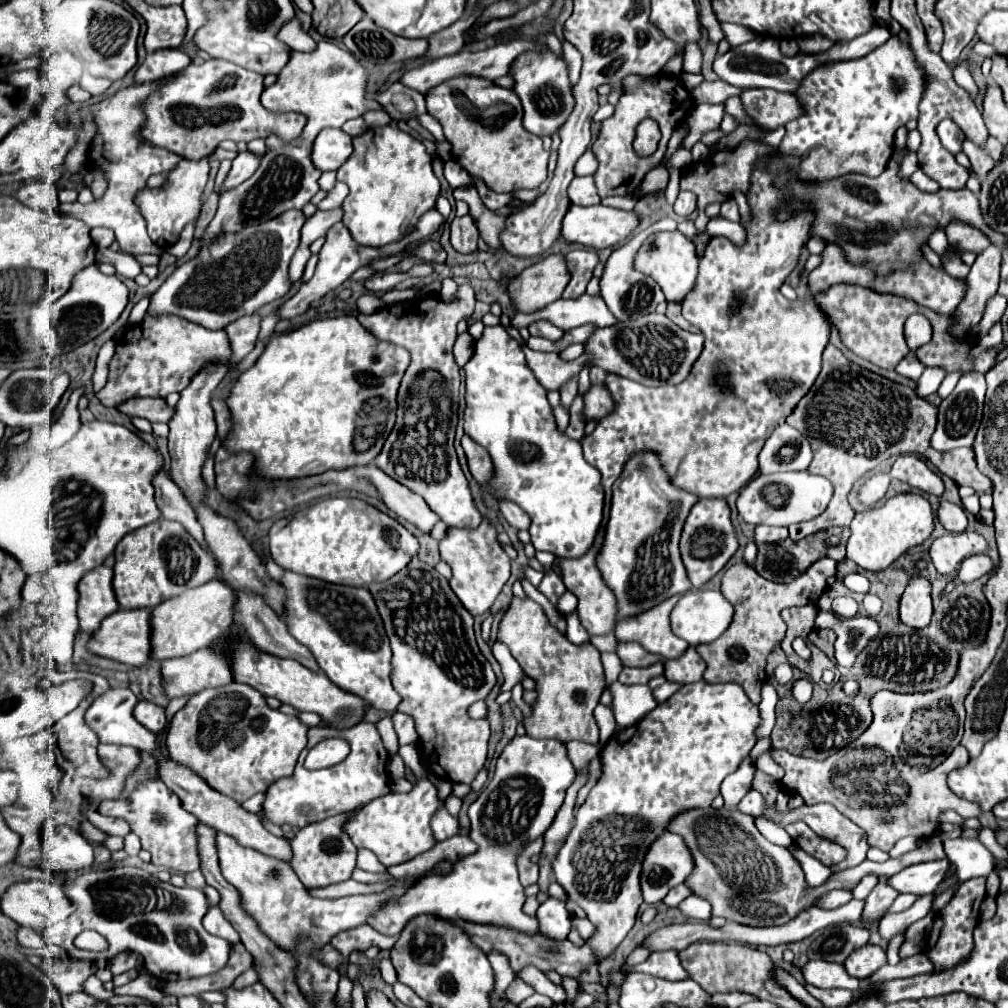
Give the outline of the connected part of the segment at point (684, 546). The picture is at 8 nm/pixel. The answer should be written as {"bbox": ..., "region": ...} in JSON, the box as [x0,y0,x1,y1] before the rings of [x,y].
{"bbox":[681,498,739,588],"region":[[[707,498],[699,500],[685,522],[683,536],[681,536],[681,556],[683,564],[687,568],[687,574],[691,578],[691,584],[695,588],[701,588],[705,582],[709,582],[737,552],[739,542],[735,536],[735,528],[731,524],[731,510],[725,498]]]}

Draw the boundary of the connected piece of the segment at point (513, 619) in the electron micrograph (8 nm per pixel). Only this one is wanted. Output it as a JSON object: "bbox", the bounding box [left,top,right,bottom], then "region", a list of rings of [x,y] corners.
{"bbox":[499,598,607,746],"region":[[[513,598],[501,620],[499,640],[511,648],[511,654],[523,672],[535,680],[537,700],[531,706],[531,716],[523,718],[527,736],[559,738],[563,742],[581,740],[603,746],[603,742],[599,742],[599,728],[593,718],[599,696],[607,686],[599,650],[589,642],[581,646],[571,644],[563,632],[549,624],[543,608],[531,598]]]}

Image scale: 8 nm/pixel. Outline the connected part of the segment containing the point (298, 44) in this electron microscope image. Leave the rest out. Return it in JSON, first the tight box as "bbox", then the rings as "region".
{"bbox":[277,18,315,52],"region":[[[291,18],[277,34],[281,42],[285,42],[291,50],[301,50],[301,52],[311,52],[315,50],[315,40],[301,28],[301,22],[297,18]]]}

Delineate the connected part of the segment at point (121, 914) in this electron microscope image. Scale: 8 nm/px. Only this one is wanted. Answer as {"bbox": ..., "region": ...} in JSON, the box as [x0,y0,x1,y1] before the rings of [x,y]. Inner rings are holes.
{"bbox":[43,866,231,982],"region":[[[115,866],[107,870],[91,868],[69,878],[65,882],[65,894],[75,906],[75,912],[65,920],[63,926],[45,928],[43,938],[47,944],[65,948],[69,956],[109,960],[123,950],[137,950],[143,954],[145,968],[161,982],[215,974],[229,960],[231,944],[219,936],[209,934],[201,924],[201,918],[209,908],[209,902],[201,890],[175,888],[173,884],[161,882],[137,866]],[[83,930],[99,932],[107,940],[109,948],[103,952],[77,950],[73,940]],[[193,932],[199,938],[197,948],[193,948]]]}

